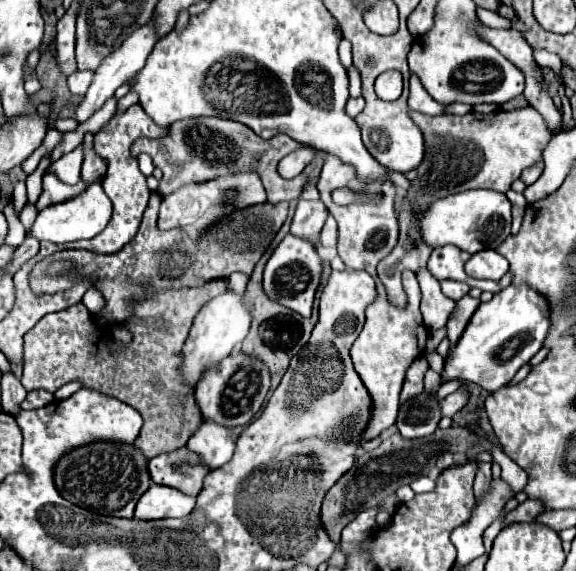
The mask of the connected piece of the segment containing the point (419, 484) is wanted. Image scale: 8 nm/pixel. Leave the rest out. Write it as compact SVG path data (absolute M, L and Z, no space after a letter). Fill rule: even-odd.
M418 477L410 487L414 493L430 493L436 489L436 483L430 477Z

